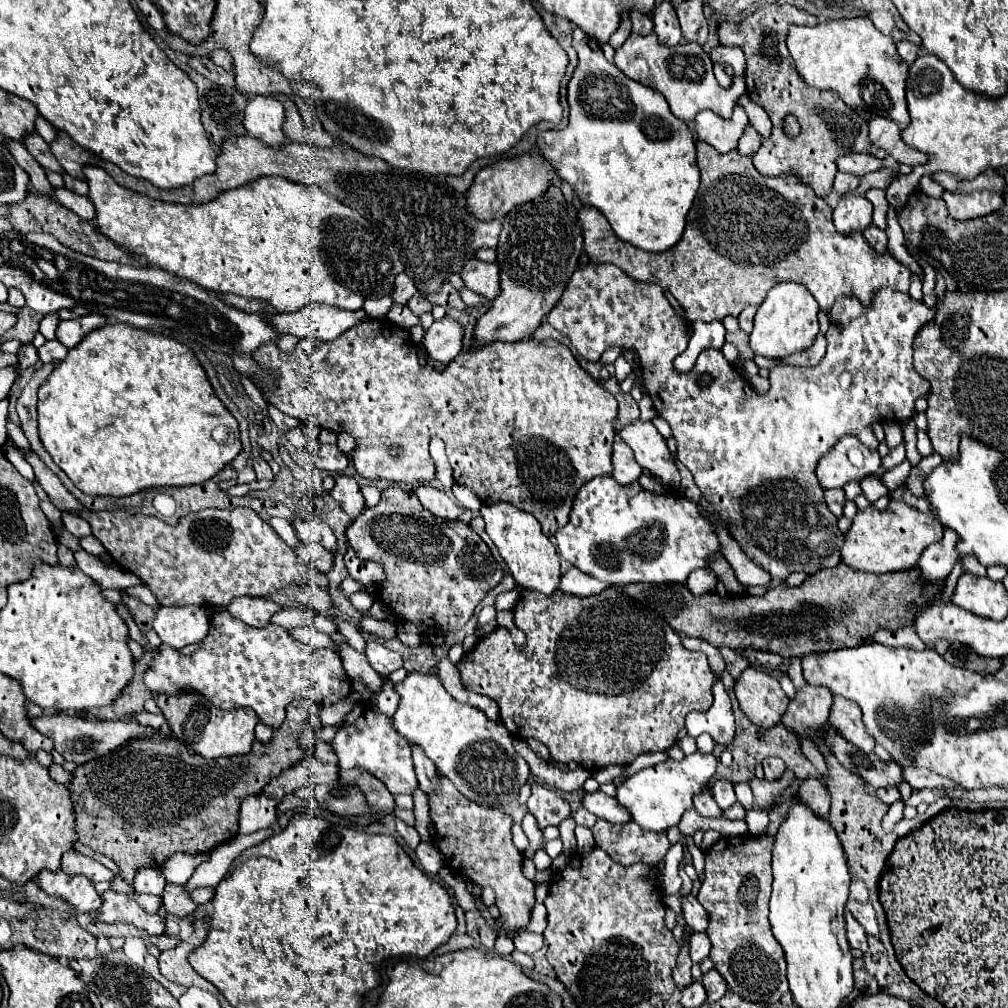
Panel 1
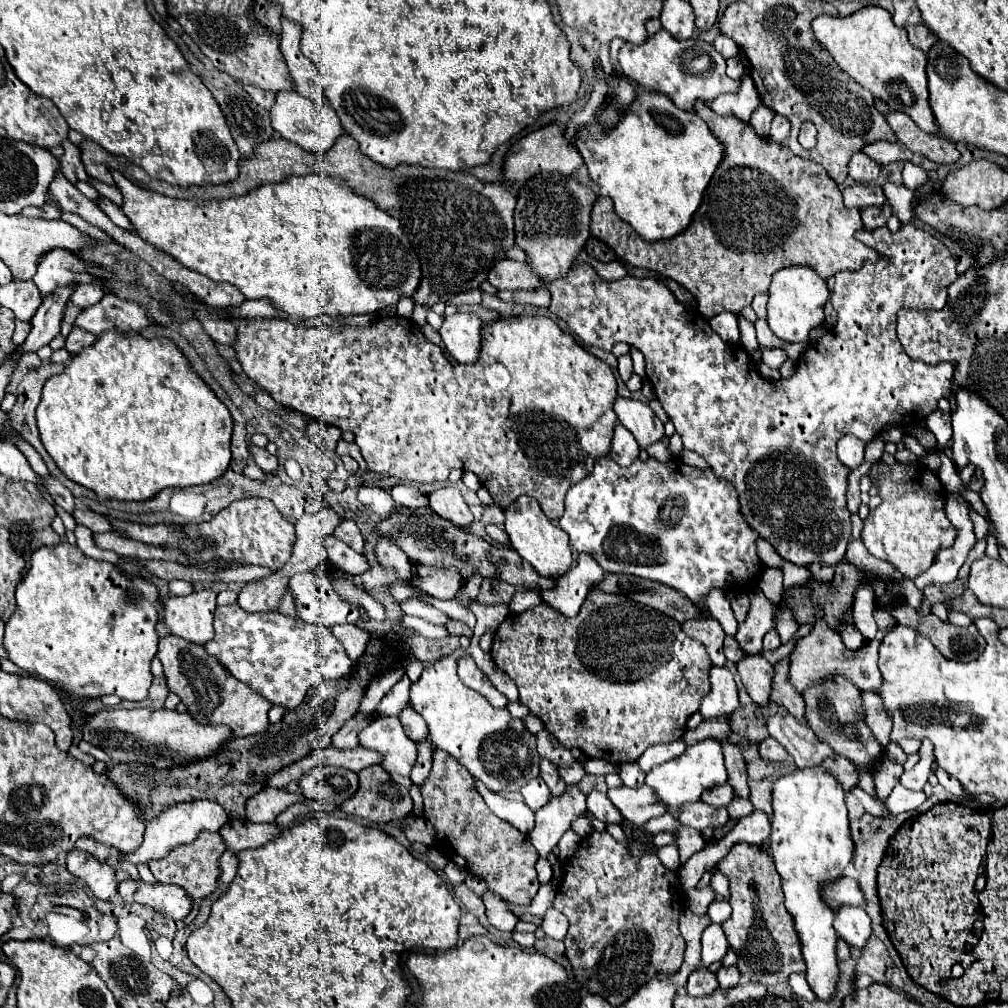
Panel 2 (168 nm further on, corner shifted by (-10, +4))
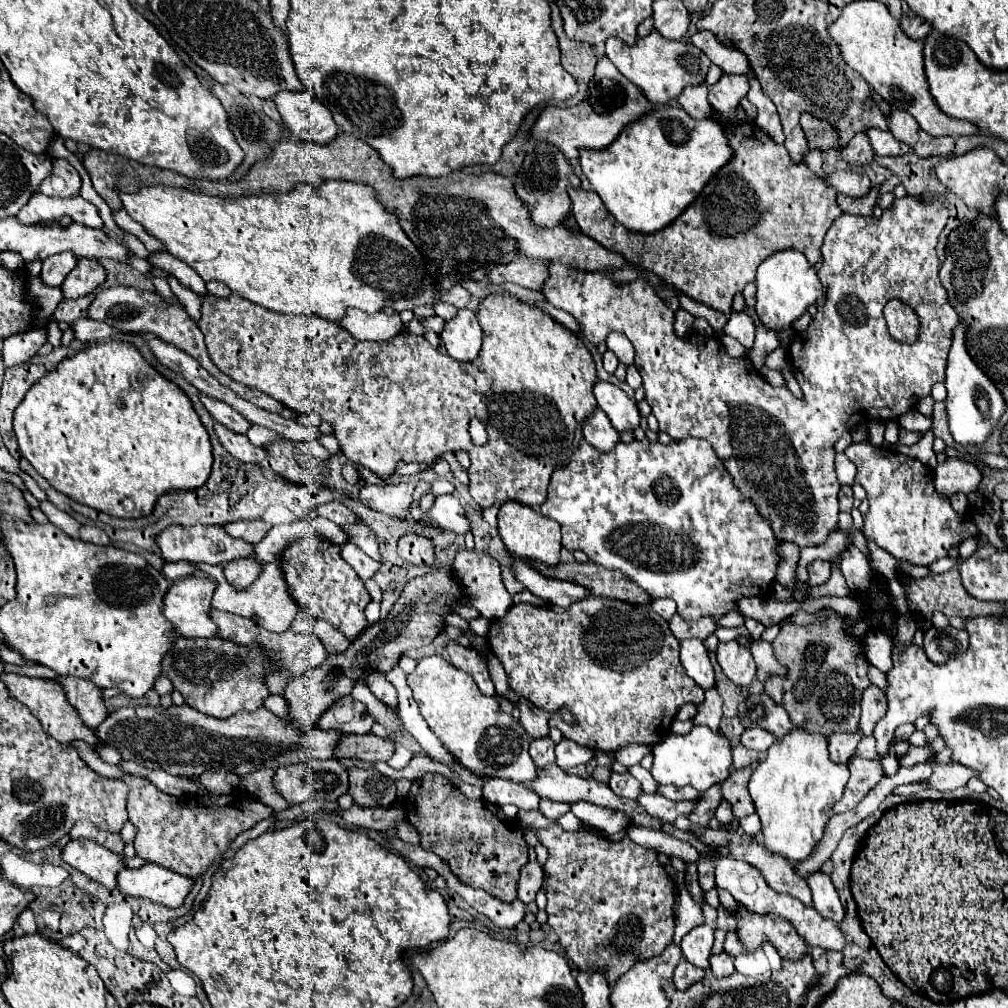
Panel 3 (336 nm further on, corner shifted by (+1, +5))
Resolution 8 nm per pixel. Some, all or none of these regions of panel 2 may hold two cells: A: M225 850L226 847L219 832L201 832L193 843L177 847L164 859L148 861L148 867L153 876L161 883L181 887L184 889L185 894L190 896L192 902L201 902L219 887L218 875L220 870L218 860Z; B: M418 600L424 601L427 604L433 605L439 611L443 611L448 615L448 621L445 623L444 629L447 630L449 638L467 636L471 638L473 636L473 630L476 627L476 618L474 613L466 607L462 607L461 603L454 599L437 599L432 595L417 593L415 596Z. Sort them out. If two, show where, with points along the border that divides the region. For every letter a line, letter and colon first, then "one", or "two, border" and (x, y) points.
A: one
B: two, border (448, 618), (461, 620), (472, 631)

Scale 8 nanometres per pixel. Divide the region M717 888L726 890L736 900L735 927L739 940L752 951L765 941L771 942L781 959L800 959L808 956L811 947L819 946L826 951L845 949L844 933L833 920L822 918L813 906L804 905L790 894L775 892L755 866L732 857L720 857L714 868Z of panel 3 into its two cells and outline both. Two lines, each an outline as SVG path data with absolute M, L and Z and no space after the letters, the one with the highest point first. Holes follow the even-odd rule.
M720 857L714 870L715 886L730 893L737 905L744 907L749 913L761 916L774 914L790 921L810 948L819 946L826 951L842 951L845 949L844 933L842 933L837 922L822 918L820 914L816 913L813 906L804 905L798 898L794 898L790 894L775 892L755 866L748 865L748 862L740 861L740 859Z
M742 906L734 912L739 940L752 951L765 941L771 942L781 959L800 959L808 956L810 947L790 921L778 915L751 914Z

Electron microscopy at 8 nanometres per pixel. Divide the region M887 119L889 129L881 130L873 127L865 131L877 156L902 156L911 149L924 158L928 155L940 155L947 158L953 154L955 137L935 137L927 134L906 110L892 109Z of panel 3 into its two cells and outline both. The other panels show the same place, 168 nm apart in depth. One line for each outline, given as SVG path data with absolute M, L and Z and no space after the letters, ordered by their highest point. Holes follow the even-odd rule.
M891 110L887 117L889 130L900 142L904 142L914 153L927 158L928 155L951 157L955 146L955 137L931 136L920 128L918 122L906 110Z
M868 128L865 131L872 147L874 153L880 157L896 157L907 154L910 151L910 147L904 142L897 140L895 136L892 135L889 129L881 130L880 128Z

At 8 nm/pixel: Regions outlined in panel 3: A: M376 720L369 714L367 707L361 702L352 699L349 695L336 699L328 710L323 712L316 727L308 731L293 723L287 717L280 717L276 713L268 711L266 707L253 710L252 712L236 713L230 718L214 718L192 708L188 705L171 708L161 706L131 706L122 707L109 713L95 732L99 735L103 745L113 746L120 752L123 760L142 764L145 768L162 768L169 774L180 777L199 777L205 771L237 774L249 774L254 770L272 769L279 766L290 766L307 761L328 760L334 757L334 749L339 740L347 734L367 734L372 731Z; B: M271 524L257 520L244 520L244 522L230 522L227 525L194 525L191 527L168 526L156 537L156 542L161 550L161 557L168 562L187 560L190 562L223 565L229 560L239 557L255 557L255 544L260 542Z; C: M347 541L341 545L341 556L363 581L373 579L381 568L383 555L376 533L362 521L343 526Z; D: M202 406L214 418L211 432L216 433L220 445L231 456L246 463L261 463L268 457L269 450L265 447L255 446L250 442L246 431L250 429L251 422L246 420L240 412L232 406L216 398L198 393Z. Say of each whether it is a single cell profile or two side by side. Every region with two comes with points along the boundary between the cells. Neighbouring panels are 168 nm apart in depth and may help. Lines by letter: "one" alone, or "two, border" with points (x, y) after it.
A: two, border (317, 726), (319, 725), (326, 729), (339, 729), (344, 734)
B: two, border (224, 527), (234, 537), (242, 537), (254, 545)
C: two, border (346, 541), (354, 543), (373, 559), (380, 562)
D: two, border (215, 421), (217, 420), (230, 429), (245, 434)

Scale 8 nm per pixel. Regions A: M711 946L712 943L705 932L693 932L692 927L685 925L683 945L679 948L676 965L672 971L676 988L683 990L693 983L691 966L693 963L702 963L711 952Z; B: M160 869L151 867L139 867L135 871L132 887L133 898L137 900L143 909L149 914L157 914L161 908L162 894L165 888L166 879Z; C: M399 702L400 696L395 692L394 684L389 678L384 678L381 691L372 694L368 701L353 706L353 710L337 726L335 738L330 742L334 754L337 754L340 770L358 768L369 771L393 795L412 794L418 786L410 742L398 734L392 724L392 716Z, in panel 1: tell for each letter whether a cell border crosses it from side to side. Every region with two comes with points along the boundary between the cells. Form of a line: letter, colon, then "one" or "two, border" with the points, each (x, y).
A: two, border (694, 932), (689, 936), (689, 958), (693, 962)
B: two, border (134, 892), (146, 892), (161, 896)
C: two, border (367, 701), (378, 711), (391, 718)

